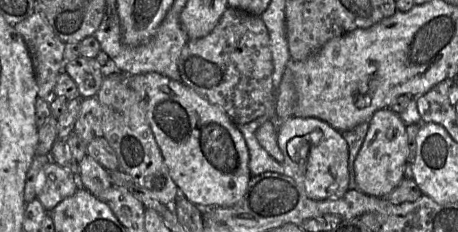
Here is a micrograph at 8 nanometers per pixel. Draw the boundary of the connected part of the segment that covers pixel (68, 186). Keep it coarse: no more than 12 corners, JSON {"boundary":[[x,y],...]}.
{"boundary":[[54,162],[38,174],[36,199],[50,213],[81,187]]}

